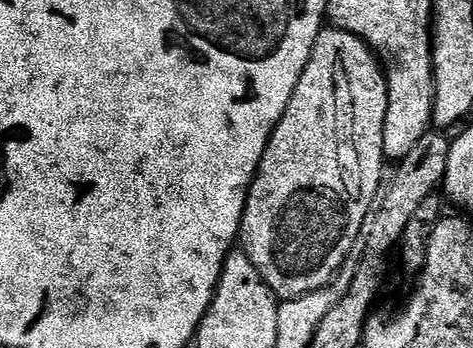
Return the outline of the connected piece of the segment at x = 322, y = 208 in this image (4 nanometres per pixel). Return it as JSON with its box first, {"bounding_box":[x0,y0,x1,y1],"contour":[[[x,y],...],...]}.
{"bounding_box":[238,28,387,299],"contour":[[[334,28],[320,30],[313,52],[297,80],[297,88],[293,92],[281,120],[276,124],[271,137],[267,139],[267,147],[263,153],[263,159],[259,162],[259,170],[255,174],[255,179],[251,181],[251,186],[247,189],[247,203],[243,208],[243,218],[239,224],[238,241],[241,243],[242,253],[246,254],[248,260],[257,268],[257,272],[263,277],[263,282],[271,289],[271,293],[275,295],[276,299],[300,298],[313,293],[314,290],[322,290],[334,279],[331,277],[342,268],[347,253],[354,246],[356,249],[359,229],[365,220],[367,209],[371,207],[373,196],[385,178],[385,170],[383,174],[383,165],[385,165],[383,124],[387,107],[387,86],[384,71],[380,67],[378,70],[374,61],[376,62],[376,59],[373,57],[372,51],[359,38],[354,38],[344,30]]]}

